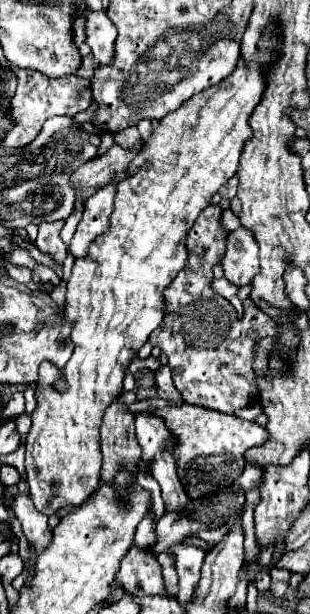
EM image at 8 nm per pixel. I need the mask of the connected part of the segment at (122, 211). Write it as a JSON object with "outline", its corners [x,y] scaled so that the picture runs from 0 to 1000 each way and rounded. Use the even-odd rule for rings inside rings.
{"outline":[[[890,44],[852,50],[852,70],[839,70],[839,77],[852,77],[852,90],[839,90],[826,103],[800,103],[800,96],[774,93],[774,103],[748,122],[716,129],[703,138],[684,138],[665,148],[626,155],[516,197],[484,230],[439,252],[426,275],[413,275],[413,292],[381,298],[368,344],[355,350],[355,373],[310,386],[297,402],[284,402],[284,412],[245,422],[232,435],[232,448],[213,458],[206,516],[232,523],[219,552],[239,562],[239,575],[206,601],[187,601],[168,591],[129,591],[116,666],[103,673],[103,695],[84,715],[84,770],[97,809],[110,826],[148,839],[181,839],[194,826],[271,819],[284,803],[297,806],[297,800],[310,800],[323,790],[323,692],[335,669],[394,640],[406,598],[445,568],[471,559],[477,546],[523,526],[529,471],[606,422],[606,376],[619,373],[645,344],[677,334],[684,318],[761,282],[781,239],[800,226],[813,226],[800,191],[839,168],[858,142],[858,129],[839,122],[839,103],[865,103],[865,96],[877,96],[877,83],[890,83]],[[200,614],[213,621],[213,634],[181,634],[181,621]]]}

